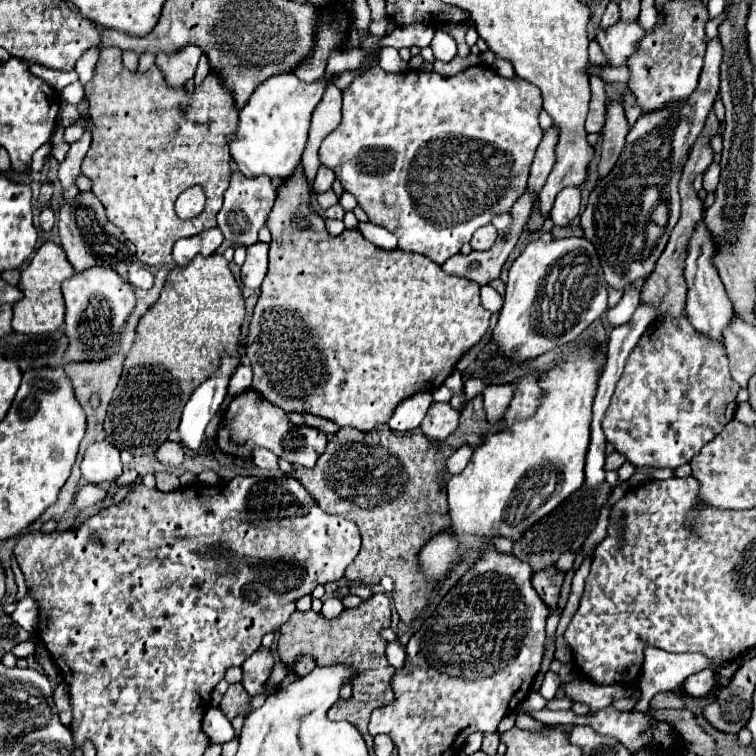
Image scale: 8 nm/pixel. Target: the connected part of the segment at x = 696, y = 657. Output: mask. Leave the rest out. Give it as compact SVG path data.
M647 645L639 675L642 698L632 711L646 712L653 695L679 689L689 675L699 673L711 665L713 661L699 653L669 653Z

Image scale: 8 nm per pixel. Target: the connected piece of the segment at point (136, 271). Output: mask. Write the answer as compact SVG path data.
M133 263L133 265L129 267L129 283L131 283L133 287L139 287L139 289L151 289L151 285L153 285L153 275L151 275L151 271L147 271L143 265Z

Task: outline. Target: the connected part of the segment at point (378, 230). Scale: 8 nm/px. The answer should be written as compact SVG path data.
M359 223L359 231L363 233L363 237L367 241L371 241L377 247L397 249L397 237L393 233L389 233L387 229L383 229L383 227L375 227L371 223Z

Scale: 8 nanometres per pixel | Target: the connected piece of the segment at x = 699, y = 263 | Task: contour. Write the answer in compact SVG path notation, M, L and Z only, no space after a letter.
M703 221L697 223L689 243L687 243L687 259L685 259L685 281L687 281L687 313L691 325L699 329L701 333L709 335L715 341L723 343L723 329L727 327L727 321L733 317L733 305L731 299L725 293L725 287L719 279L719 273L713 265L713 257L717 255L717 245L709 229L705 227Z

